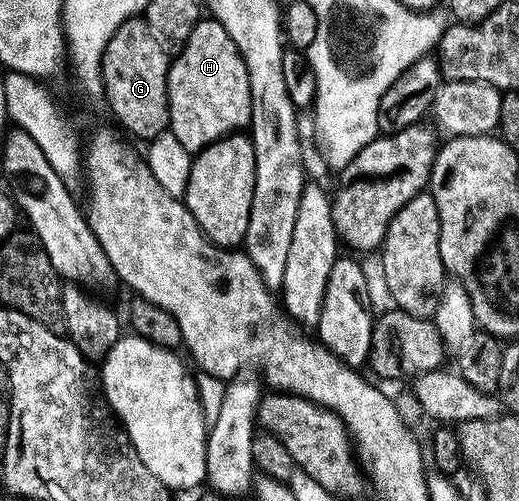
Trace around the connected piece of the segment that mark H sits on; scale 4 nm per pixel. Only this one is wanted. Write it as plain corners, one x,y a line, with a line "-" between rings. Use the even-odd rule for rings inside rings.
214,17
200,18
186,45
170,60
167,96
169,130
189,152
198,153
250,124
251,94
247,92
245,61
229,33

